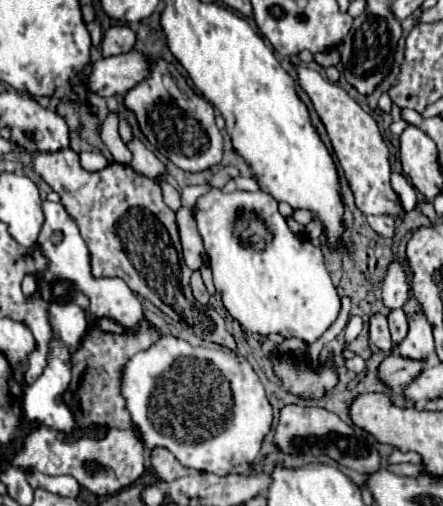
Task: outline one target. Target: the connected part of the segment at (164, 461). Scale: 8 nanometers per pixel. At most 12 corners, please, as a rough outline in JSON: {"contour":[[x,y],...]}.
{"contour":[[165,447],[151,449],[157,477],[175,481],[191,473]]}

